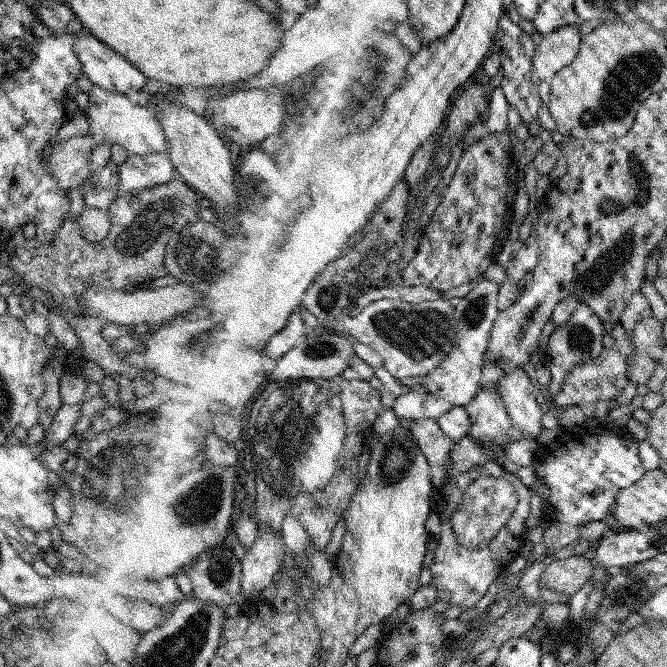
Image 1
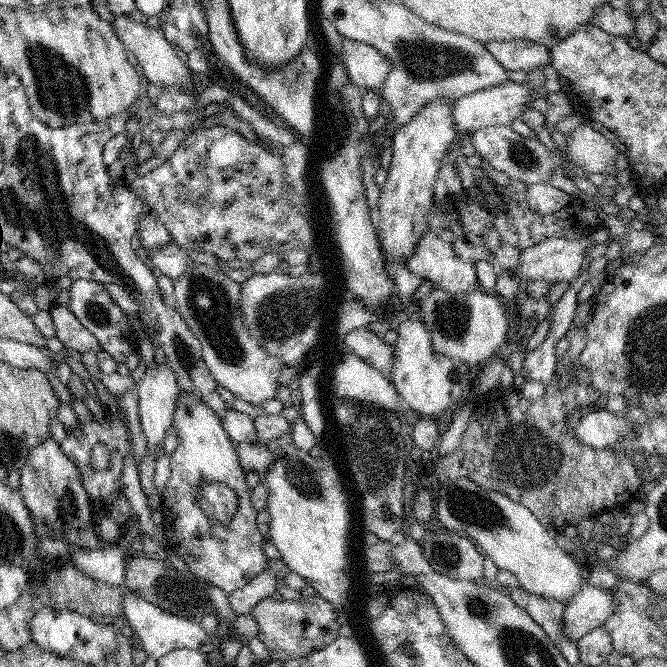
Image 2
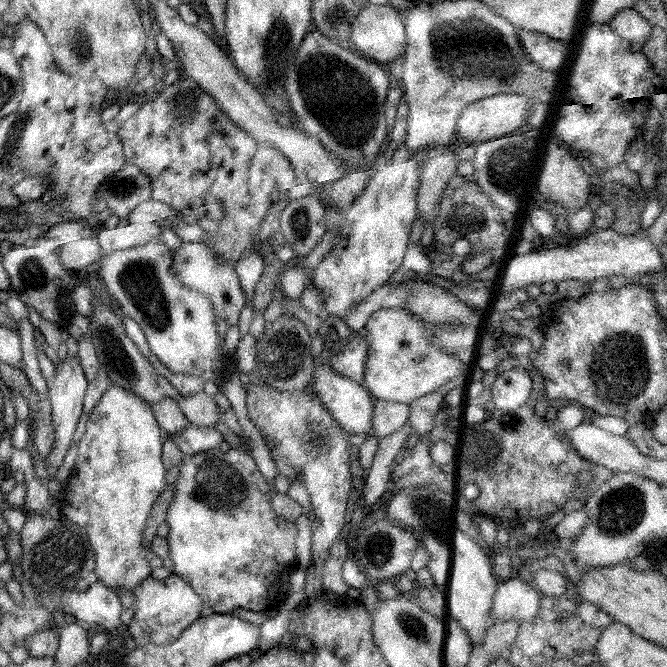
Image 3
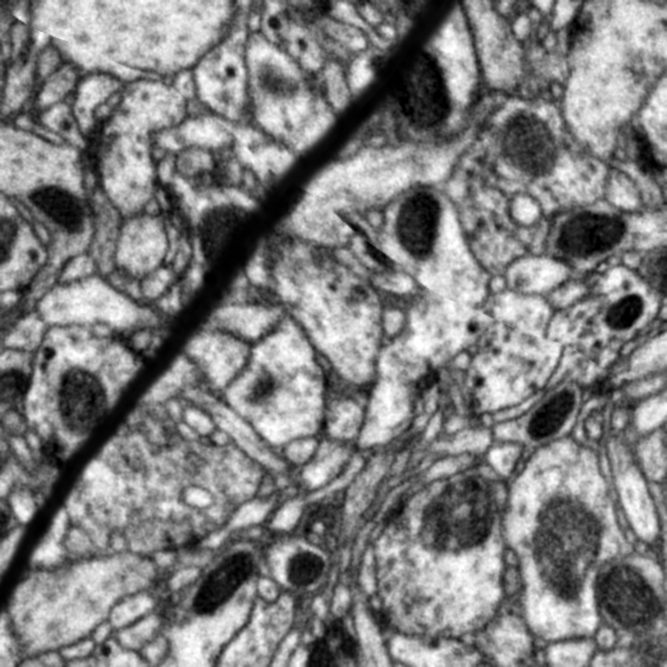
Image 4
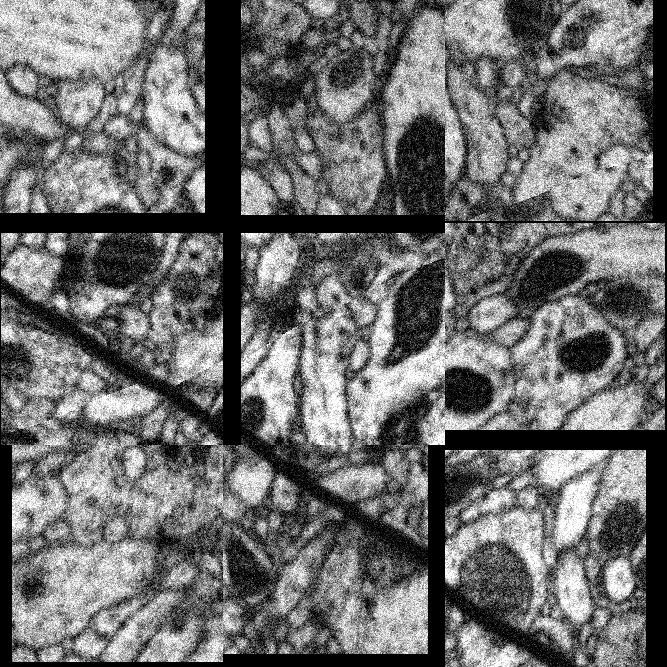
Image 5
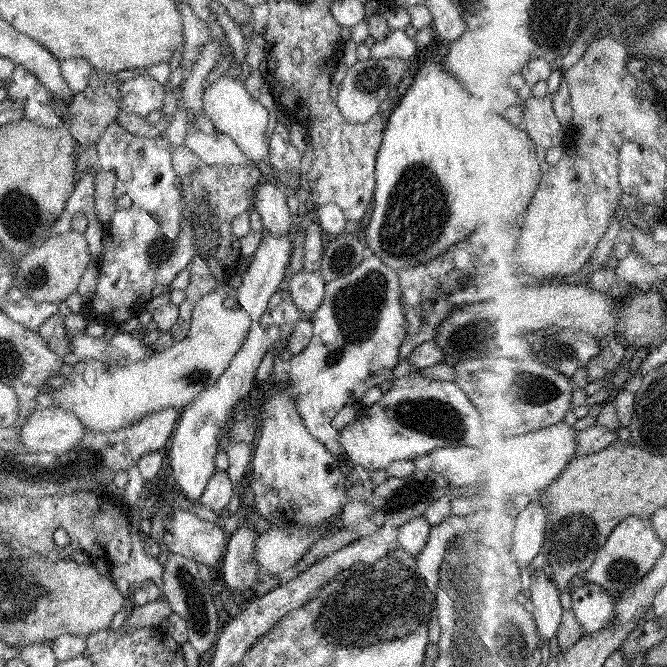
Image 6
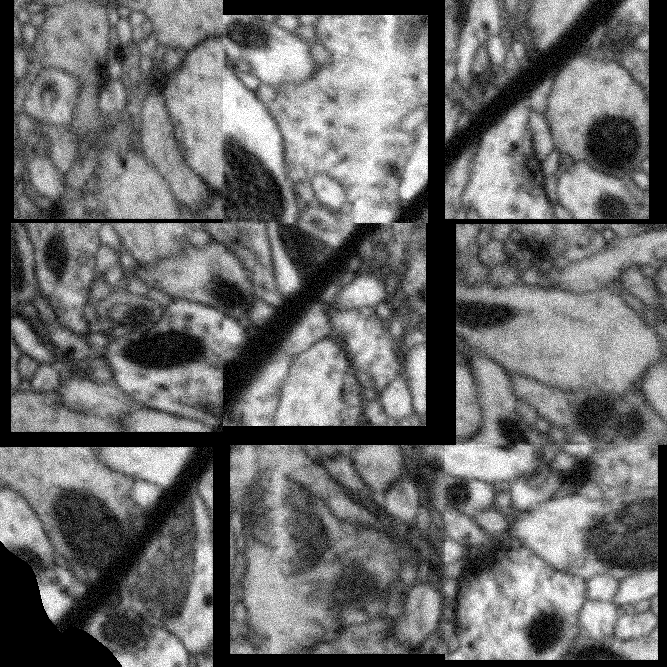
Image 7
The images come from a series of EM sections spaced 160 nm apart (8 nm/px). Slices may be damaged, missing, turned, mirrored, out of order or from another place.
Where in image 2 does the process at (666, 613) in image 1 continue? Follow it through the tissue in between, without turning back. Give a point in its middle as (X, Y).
(67, 634)

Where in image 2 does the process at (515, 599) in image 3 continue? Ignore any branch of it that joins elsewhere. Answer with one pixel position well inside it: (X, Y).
(588, 608)

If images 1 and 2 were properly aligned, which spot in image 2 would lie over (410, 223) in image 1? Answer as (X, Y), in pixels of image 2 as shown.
(297, 182)

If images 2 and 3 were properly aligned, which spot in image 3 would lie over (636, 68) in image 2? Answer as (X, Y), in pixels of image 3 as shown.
(635, 64)

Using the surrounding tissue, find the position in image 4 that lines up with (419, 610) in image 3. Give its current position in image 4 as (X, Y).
(274, 626)

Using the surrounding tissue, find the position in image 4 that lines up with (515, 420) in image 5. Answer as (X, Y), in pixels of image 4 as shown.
(564, 389)

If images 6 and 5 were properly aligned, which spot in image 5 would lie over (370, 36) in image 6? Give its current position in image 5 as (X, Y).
(356, 17)

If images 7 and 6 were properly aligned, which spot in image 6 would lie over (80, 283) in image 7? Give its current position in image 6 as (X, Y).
(597, 322)

